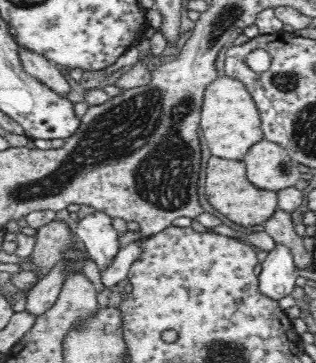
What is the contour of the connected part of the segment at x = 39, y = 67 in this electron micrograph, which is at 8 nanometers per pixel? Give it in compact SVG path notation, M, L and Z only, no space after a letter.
M19 44L18 56L20 57L21 65L30 76L43 82L60 96L70 92L70 86L64 79L64 75L60 73L60 67L56 63L37 52L19 46Z

